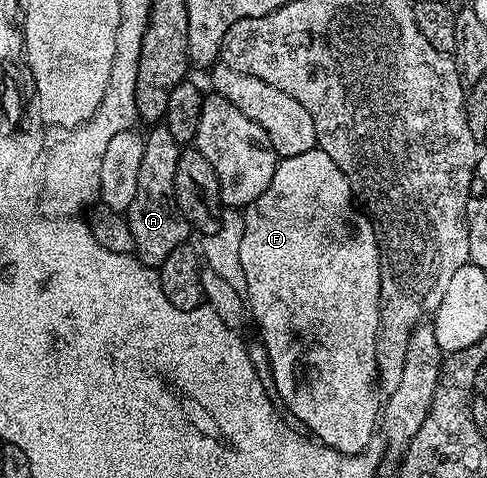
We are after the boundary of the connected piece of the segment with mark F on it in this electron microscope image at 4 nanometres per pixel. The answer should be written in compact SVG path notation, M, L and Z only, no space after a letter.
M318 146L311 148L307 153L281 159L275 169L275 177L271 177L271 185L263 189L261 196L251 206L244 208L243 214L245 224L243 239L239 244L239 256L240 264L243 265L243 277L247 281L244 298L247 300L248 314L250 311L257 322L257 331L261 334L265 355L269 358L269 375L273 378L274 387L272 390L275 395L277 390L276 398L281 398L285 402L284 410L289 410L298 419L296 422L322 447L330 447L331 450L344 455L358 455L374 442L373 431L375 435L379 427L379 412L383 407L382 400L377 400L379 388L375 365L375 345L381 320L381 274L377 234L373 231L373 224L369 222L368 215L358 208L347 177L343 177L343 169L339 169L339 165L335 165L335 161L331 161L331 157L327 157L327 153L323 153Z

